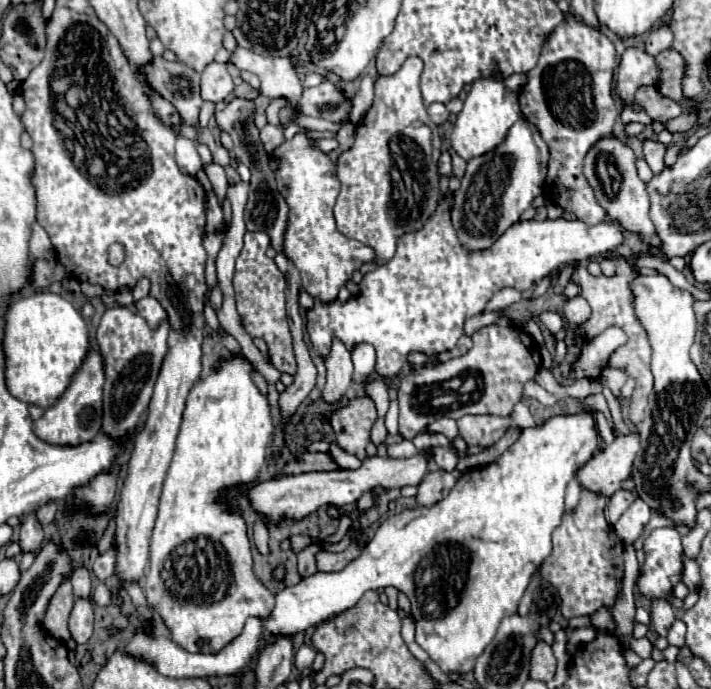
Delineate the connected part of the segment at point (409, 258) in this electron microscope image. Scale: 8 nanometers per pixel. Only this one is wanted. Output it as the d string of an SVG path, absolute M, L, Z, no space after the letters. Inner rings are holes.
M447 191L439 197L439 205L435 213L427 219L427 225L415 233L405 233L397 241L397 251L391 263L383 263L375 267L373 271L365 273L359 283L359 293L351 297L345 303L339 303L339 299L331 301L331 305L323 301L315 301L311 309L307 309L307 325L309 325L309 339L313 343L313 349L319 357L327 357L331 351L333 337L339 339L349 351L359 343L373 345L377 353L377 365L375 371L387 379L397 381L401 369L407 363L409 353L425 353L425 355L437 355L443 351L451 351L457 343L457 339L463 335L465 319L479 315L485 307L485 303L503 287L513 287L517 291L531 289L533 283L547 277L551 271L563 267L563 265L577 265L575 261L585 261L595 255L609 255L615 247L619 247L625 241L625 231L619 223L603 221L599 225L587 225L583 221L567 221L567 219L545 219L545 221L517 221L499 237L491 249L481 251L469 251L463 249L463 243L459 241L453 225L451 225L451 207L453 207L453 193Z

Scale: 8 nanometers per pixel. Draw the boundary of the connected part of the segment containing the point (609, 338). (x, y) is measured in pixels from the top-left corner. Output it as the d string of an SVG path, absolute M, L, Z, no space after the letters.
M609 327L607 331L603 331L599 337L585 341L585 345L581 347L581 355L577 359L577 363L571 369L571 377L581 379L597 379L601 373L601 367L605 363L605 359L623 343L627 343L627 335L623 329L619 327Z

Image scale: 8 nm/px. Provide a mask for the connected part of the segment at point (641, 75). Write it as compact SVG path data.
M627 49L617 71L617 95L633 105L633 95L643 85L657 85L659 69L655 57L643 49Z

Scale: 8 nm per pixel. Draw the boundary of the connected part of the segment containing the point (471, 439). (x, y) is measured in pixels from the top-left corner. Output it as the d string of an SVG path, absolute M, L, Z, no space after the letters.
M463 415L457 419L459 430L468 446L494 445L511 427L511 417L491 417L491 415Z

